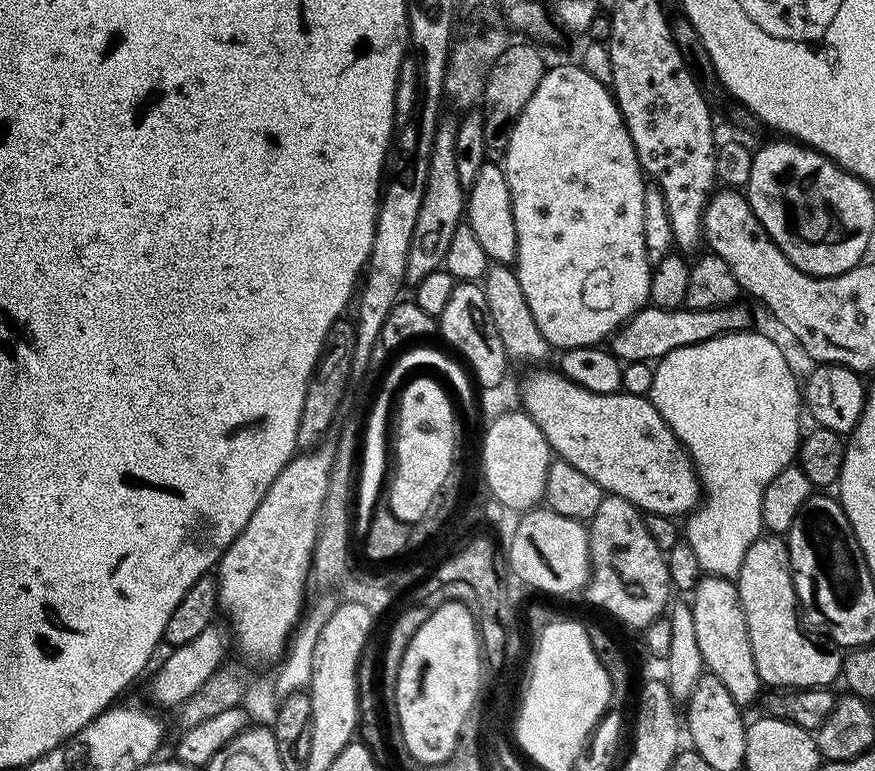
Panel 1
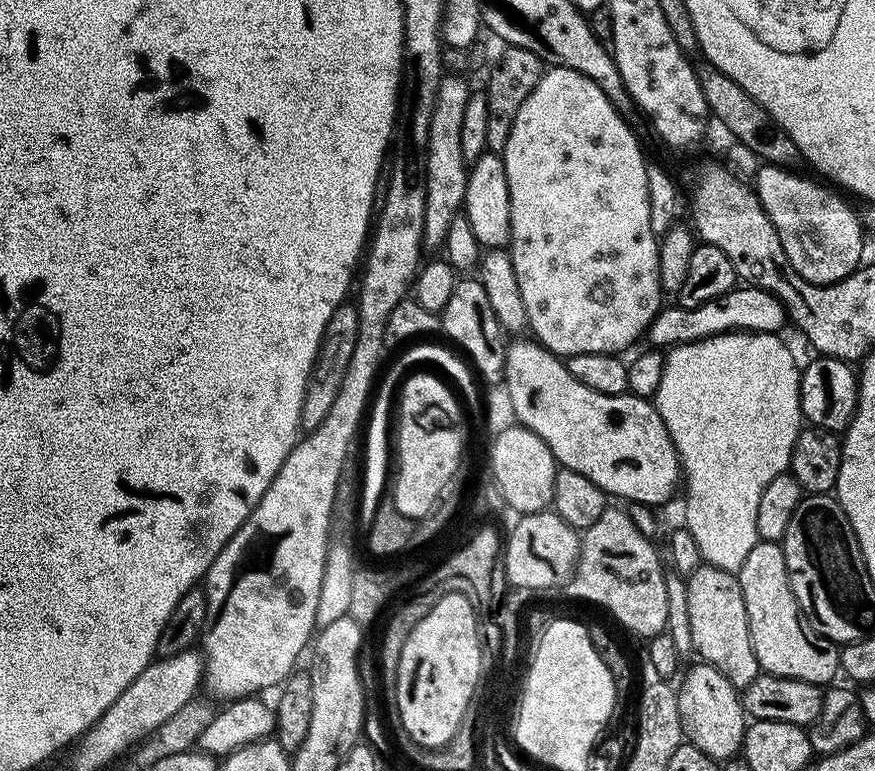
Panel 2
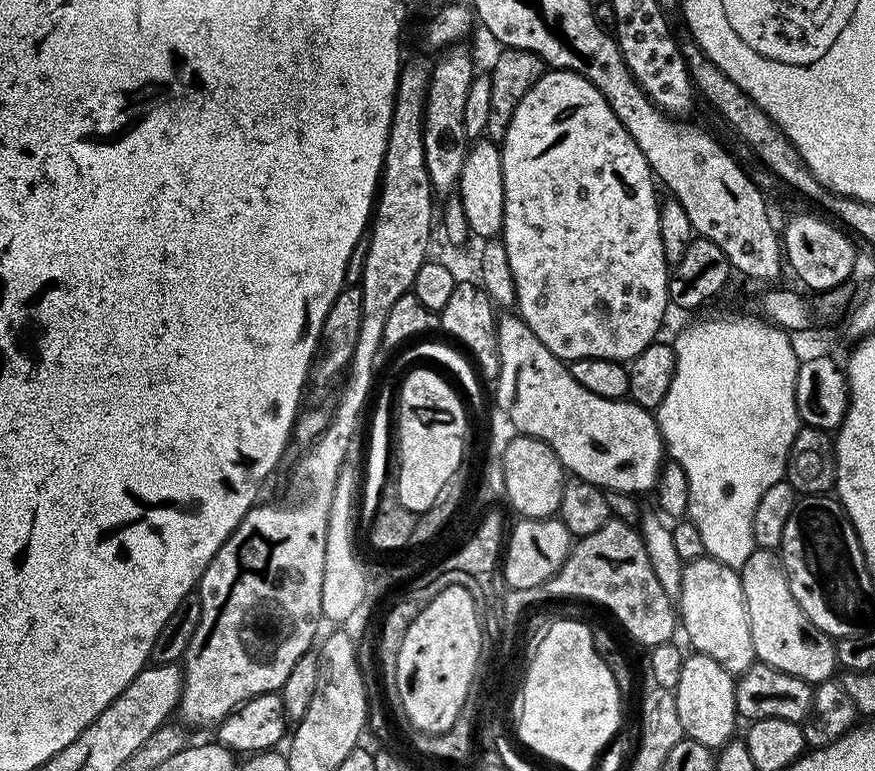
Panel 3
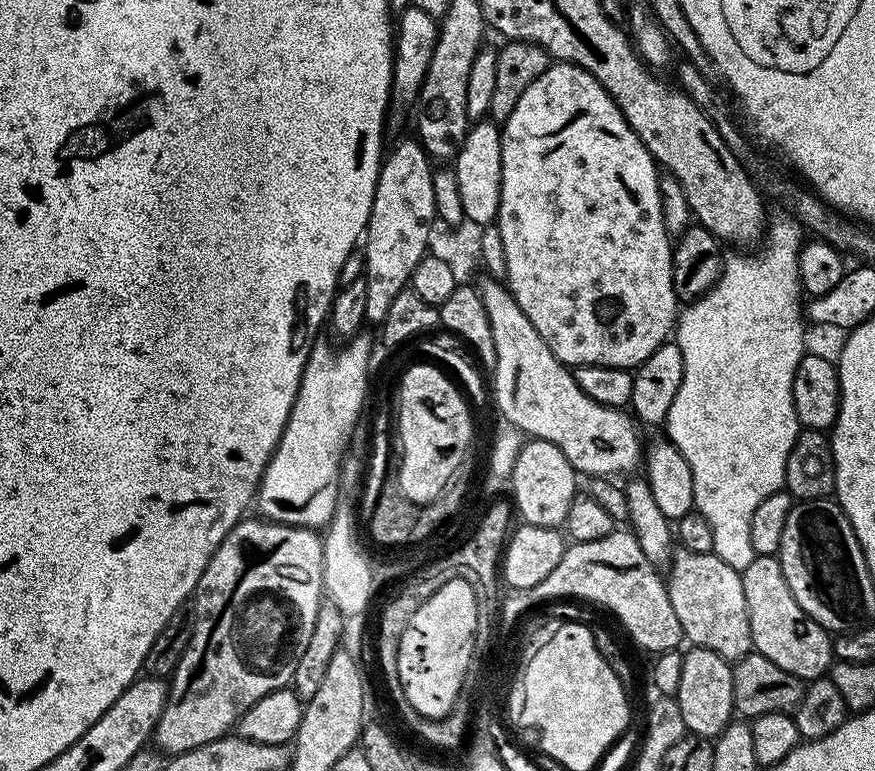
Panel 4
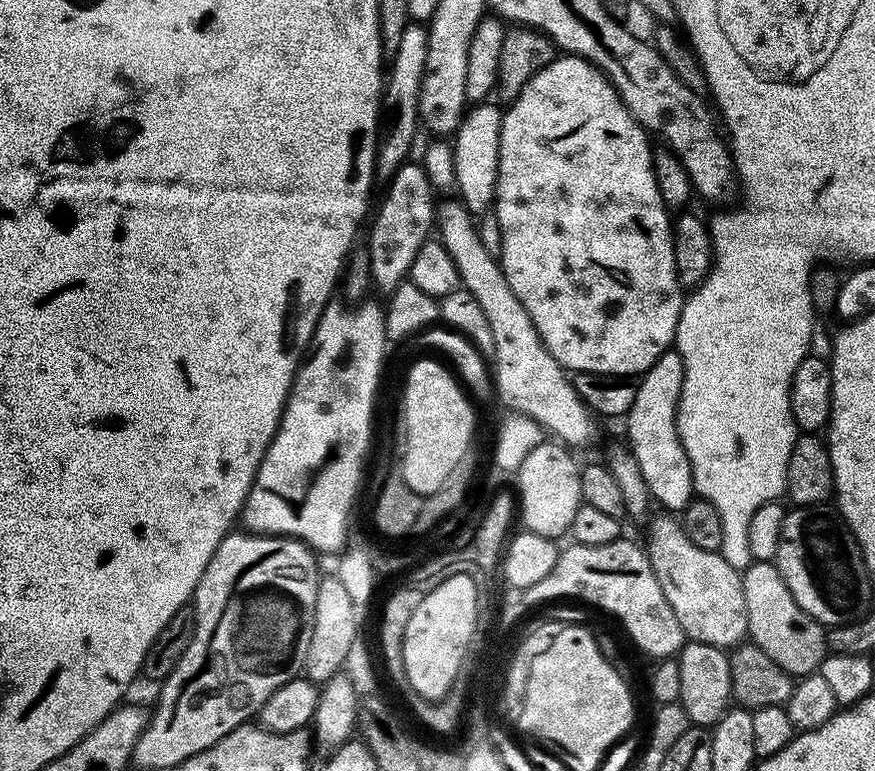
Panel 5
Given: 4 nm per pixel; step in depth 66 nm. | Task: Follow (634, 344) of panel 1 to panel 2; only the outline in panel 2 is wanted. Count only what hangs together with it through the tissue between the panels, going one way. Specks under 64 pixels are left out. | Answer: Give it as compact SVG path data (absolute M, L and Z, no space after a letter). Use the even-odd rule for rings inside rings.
M737 286L726 294L718 294L718 298L710 298L710 302L702 302L702 306L661 307L660 313L652 319L646 333L651 347L656 350L668 350L678 344L693 344L699 340L708 340L712 336L720 336L723 332L770 332L779 333L780 327L786 324L784 303L764 288Z

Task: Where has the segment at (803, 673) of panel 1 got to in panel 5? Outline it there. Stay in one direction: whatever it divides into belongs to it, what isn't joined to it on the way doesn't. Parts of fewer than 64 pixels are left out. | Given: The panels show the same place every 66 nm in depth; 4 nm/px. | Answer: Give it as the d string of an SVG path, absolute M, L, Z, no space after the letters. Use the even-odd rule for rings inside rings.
M757 560L743 569L742 594L746 598L748 636L782 670L794 678L809 676L817 671L826 655L826 628L818 623L798 602L786 586L775 563Z

